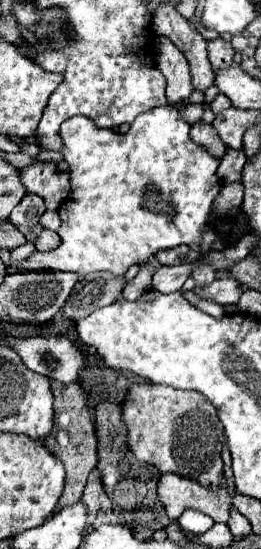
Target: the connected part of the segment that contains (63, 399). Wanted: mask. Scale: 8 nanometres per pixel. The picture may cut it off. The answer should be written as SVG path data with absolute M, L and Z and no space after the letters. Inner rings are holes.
M52 382L52 392L54 392L54 420L56 426L50 432L50 436L44 440L44 444L48 446L48 450L58 456L66 468L66 486L64 492L60 496L60 504L56 506L56 512L62 510L64 506L76 504L82 498L84 486L86 486L86 478L92 472L92 468L96 466L98 458L96 458L96 434L94 434L94 426L92 426L92 418L90 418L90 410L86 404L86 392L80 384L62 384L62 382ZM64 432L68 436L68 444L58 444L58 434Z

